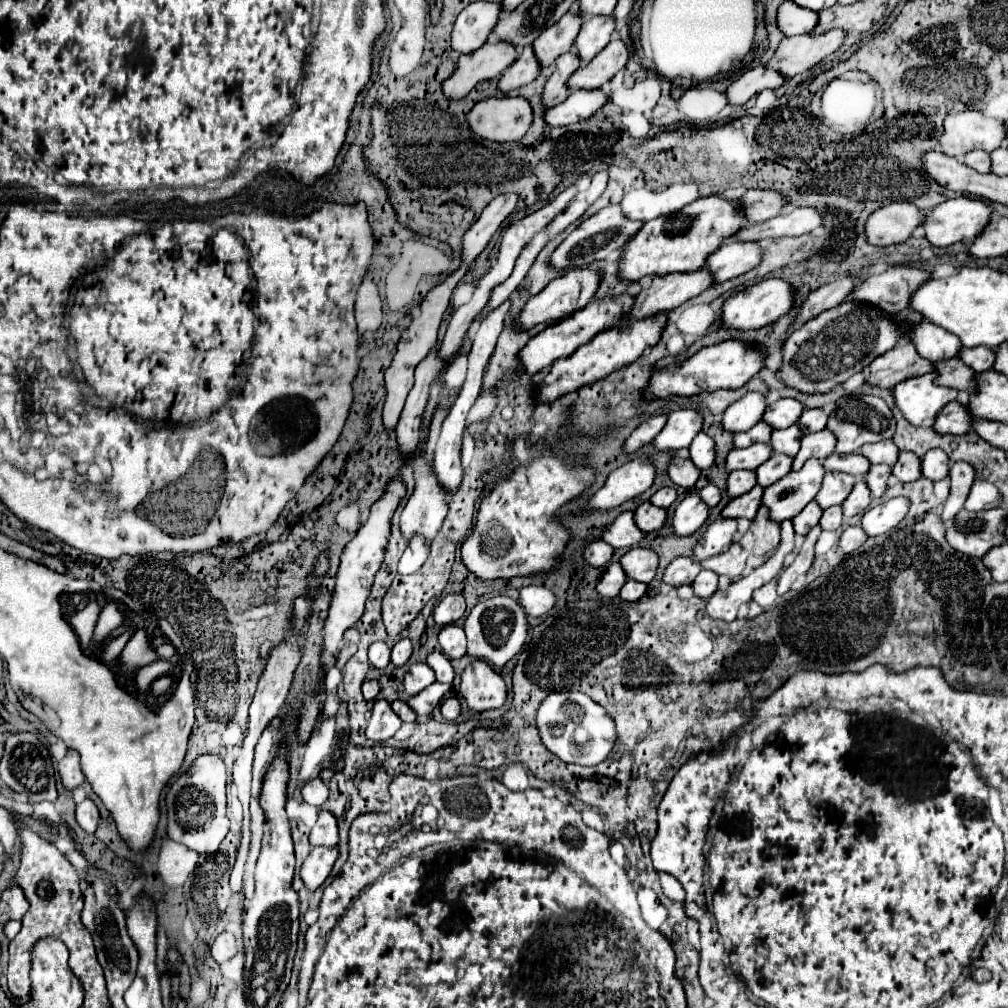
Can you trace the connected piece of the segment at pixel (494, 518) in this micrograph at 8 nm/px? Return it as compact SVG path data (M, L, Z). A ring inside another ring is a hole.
M544 452L528 466L518 466L510 478L500 480L494 492L480 502L474 530L460 548L462 562L482 580L550 570L554 558L568 542L568 532L552 522L552 516L558 506L576 498L592 482L594 472L588 466L568 466L550 452Z

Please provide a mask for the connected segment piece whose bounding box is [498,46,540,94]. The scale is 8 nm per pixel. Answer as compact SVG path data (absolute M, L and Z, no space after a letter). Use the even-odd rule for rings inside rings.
M526 46L522 50L522 54L518 56L518 60L514 60L514 64L510 68L506 68L506 72L498 78L498 90L502 94L510 94L512 90L530 84L536 76L540 74L540 66L534 58L532 46Z

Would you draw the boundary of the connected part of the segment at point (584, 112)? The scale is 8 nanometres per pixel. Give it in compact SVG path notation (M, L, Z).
M574 90L562 104L548 108L544 112L544 120L550 126L570 126L574 122L590 118L604 104L606 104L606 96L600 90L596 92L586 92L586 90L576 92Z

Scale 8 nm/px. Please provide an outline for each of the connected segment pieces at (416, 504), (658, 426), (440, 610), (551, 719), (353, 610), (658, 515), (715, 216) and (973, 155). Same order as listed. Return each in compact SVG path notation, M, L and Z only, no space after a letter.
M418 456L414 462L414 478L416 478L416 488L402 510L400 532L406 540L422 536L430 544L432 538L438 534L444 516L448 512L446 506L448 494L434 478L432 468L424 456Z
M662 414L662 416L652 416L652 418L648 418L648 420L644 420L644 422L626 438L626 442L624 442L624 446L622 446L624 454L634 454L634 452L640 450L642 446L650 444L650 440L662 430L664 424L666 424L666 414Z
M448 594L446 598L440 600L440 604L434 608L434 620L440 626L456 622L466 610L466 602L462 594Z
M560 690L550 692L536 710L536 730L542 738L542 744L560 760L594 766L600 764L612 750L616 740L614 722L600 704L588 698L584 692L576 690Z
M394 476L394 480L388 480L386 492L372 504L370 508L370 516L368 520L358 528L356 536L346 544L344 552L342 552L342 562L340 562L340 570L336 576L336 590L332 594L332 602L330 602L330 612L324 624L324 656L322 656L322 664L324 670L328 670L330 666L334 666L334 652L344 636L344 632L356 624L364 612L364 602L368 598L370 592L370 584L374 582L374 576L384 560L384 550L386 550L386 540L390 538L390 520L400 504L400 500L406 494L406 484L400 476Z
M644 502L634 510L634 522L638 522L638 528L642 532L658 530L664 524L664 520L666 520L666 510L652 506L650 502Z
M706 196L690 202L676 214L660 216L642 224L634 234L618 262L618 276L628 282L636 282L642 276L666 276L672 272L694 272L704 266L706 256L712 254L724 238L730 238L736 230L748 226L738 200L720 200L718 196Z
M974 150L964 156L964 164L968 168L976 168L976 172L986 174L986 172L990 172L990 154L984 150Z

